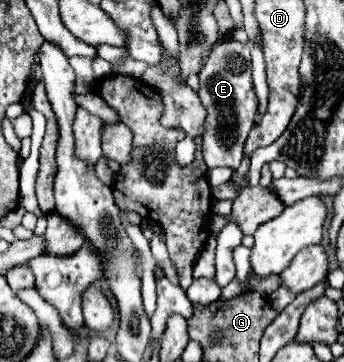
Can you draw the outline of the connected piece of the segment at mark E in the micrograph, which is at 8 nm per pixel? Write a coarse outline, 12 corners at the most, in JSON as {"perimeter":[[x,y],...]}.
{"perimeter":[[213,47],[199,75],[207,167],[237,169],[259,111],[251,55]]}

